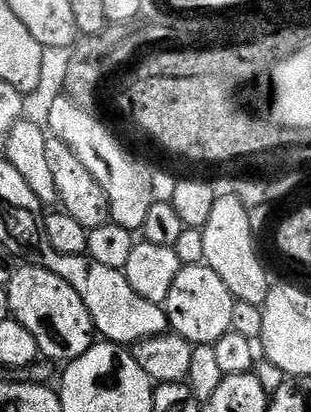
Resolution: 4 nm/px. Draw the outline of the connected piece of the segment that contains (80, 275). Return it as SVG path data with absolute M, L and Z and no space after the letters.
M43 248L40 263L50 269L60 279L64 279L84 299L84 307L88 307L90 318L94 320L94 328L99 338L110 341L114 345L134 346L137 341L155 337L170 329L170 321L166 318L165 308L156 303L148 303L148 299L136 295L132 291L125 272L112 267L100 267L100 263L91 261L89 256L73 257L57 253L54 249Z

